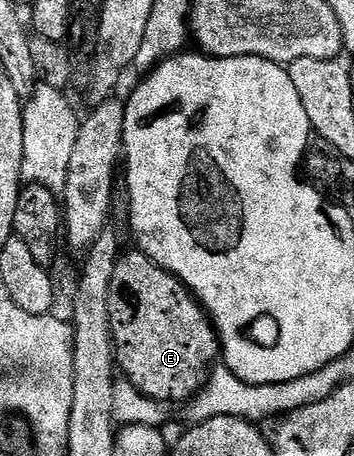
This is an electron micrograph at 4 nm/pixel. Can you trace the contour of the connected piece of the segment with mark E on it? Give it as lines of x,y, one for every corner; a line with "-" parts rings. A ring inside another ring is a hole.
131,249
130,252
119,254
118,264
112,273
112,285
108,289
108,317
110,318
110,333
114,340
114,353
116,356
116,367
119,372
124,374
125,382
130,383
141,395
146,395
149,399
154,399
156,402
169,405
169,403
185,404
187,401
197,395
201,387
205,387
206,380
210,378
212,368
219,362
220,359
220,340
218,332
214,330
213,322
206,310
202,307
194,297
194,292
186,287
172,273
168,273
160,265
156,265
149,257
142,254
137,249

